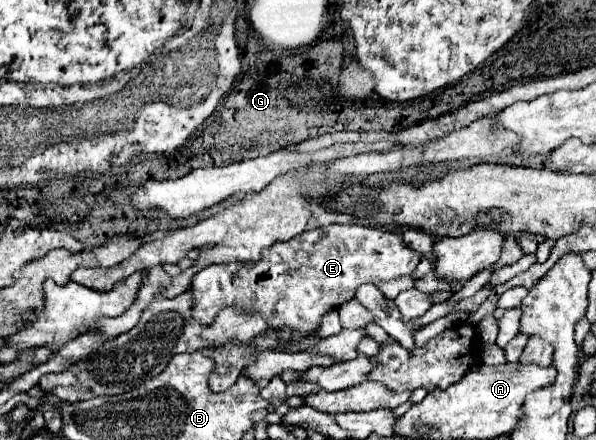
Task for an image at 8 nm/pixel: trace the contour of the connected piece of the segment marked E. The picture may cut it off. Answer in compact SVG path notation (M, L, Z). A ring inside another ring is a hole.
M342 224L314 228L314 230L294 236L288 242L276 242L274 246L266 248L258 262L210 264L202 268L192 278L192 284L190 284L194 288L192 316L200 324L212 324L214 316L224 306L234 304L238 310L258 310L272 328L286 332L284 338L290 338L288 334L290 330L316 332L320 328L322 316L330 310L336 310L340 304L352 300L356 296L356 290L362 284L372 282L372 280L388 282L392 278L412 274L420 260L422 256L414 252L410 246L406 246L402 236L396 232L384 232L376 228L364 228L364 226L342 226Z

